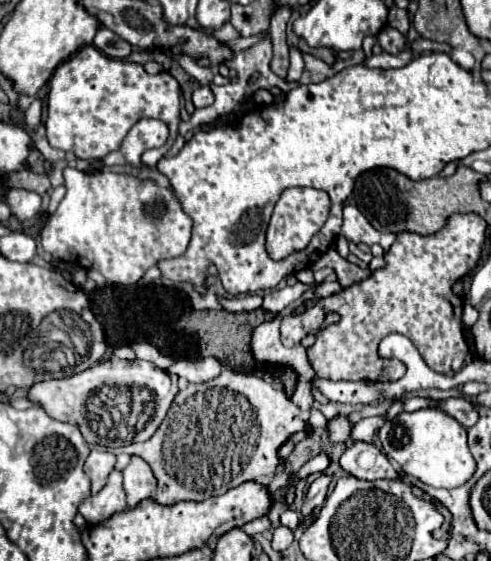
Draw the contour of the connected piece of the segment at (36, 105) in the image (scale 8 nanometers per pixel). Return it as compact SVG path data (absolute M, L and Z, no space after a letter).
M35 98L31 102L31 106L25 110L25 118L27 118L27 128L31 128L31 130L39 124L39 120L41 120L41 100L39 98Z

